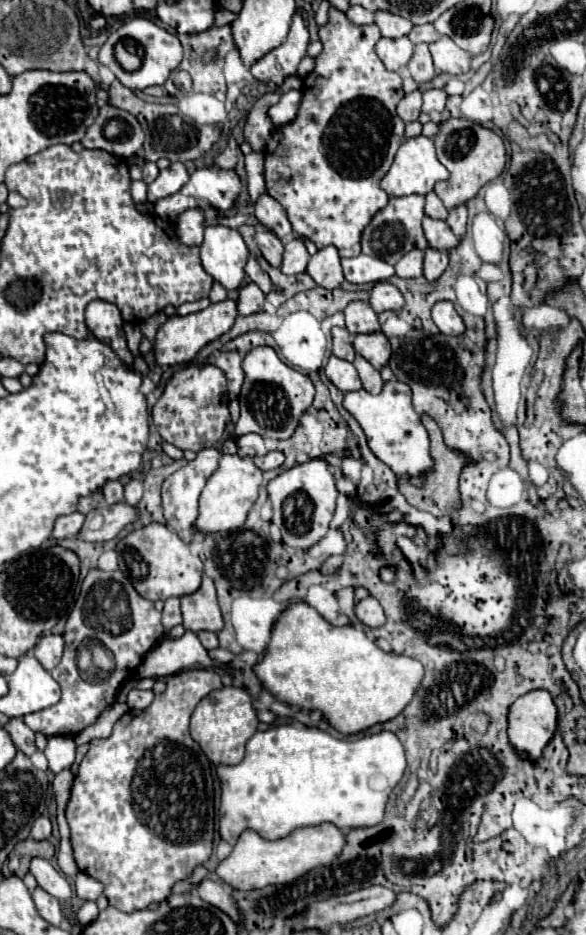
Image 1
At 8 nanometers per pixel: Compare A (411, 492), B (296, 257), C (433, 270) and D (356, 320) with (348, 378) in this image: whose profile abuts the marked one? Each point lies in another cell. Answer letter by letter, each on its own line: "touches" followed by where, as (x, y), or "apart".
A: apart
B: apart
C: apart
D: apart

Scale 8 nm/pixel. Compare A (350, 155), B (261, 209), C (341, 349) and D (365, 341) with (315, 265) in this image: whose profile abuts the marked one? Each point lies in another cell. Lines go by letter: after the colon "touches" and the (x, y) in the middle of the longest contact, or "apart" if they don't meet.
A: touches (332, 246)
B: apart
C: apart
D: apart

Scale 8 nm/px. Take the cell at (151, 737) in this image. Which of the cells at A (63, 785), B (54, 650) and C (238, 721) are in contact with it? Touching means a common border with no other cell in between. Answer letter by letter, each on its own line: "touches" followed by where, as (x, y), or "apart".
A: touches (71, 787)
B: apart
C: touches (189, 725)

